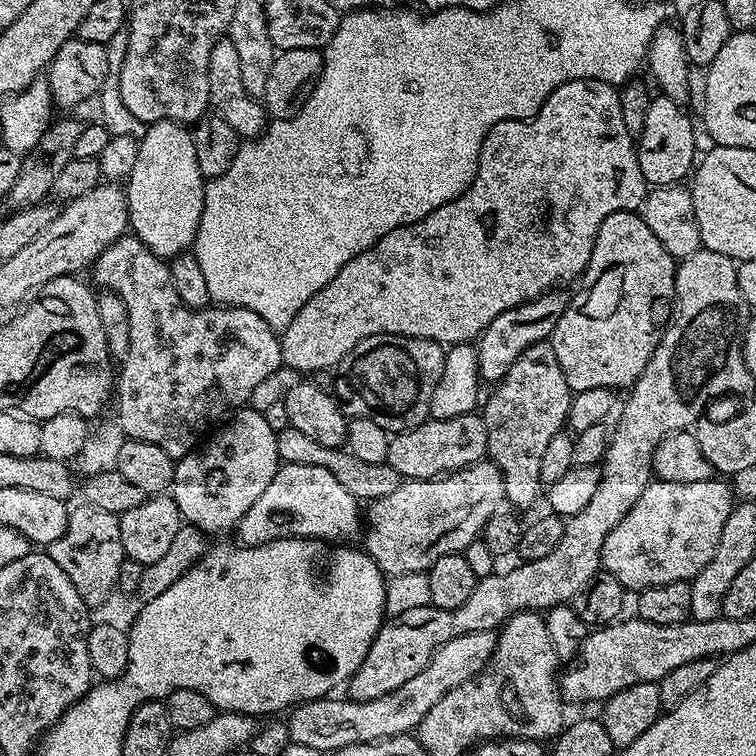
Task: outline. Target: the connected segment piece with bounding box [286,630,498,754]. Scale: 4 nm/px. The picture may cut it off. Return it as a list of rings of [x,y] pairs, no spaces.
[[[470,630],[470,634],[458,634],[458,638],[442,642],[442,646],[434,650],[430,662],[426,662],[426,666],[418,670],[418,674],[414,674],[410,682],[405,682],[398,686],[398,690],[382,694],[382,698],[374,698],[370,702],[347,698],[305,700],[287,713],[289,738],[294,743],[312,746],[321,754],[332,754],[342,746],[411,733],[422,722],[422,718],[430,714],[431,708],[445,694],[450,694],[450,690],[454,690],[454,686],[462,686],[462,682],[474,678],[488,665],[488,660],[496,649],[497,639],[497,633],[493,630]]]

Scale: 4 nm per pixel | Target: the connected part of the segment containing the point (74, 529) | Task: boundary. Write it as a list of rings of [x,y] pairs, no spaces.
[[[87,502],[69,513],[66,532],[48,546],[48,553],[75,584],[89,608],[102,605],[115,591],[119,568],[125,559],[122,550],[120,518],[117,513],[100,510]]]

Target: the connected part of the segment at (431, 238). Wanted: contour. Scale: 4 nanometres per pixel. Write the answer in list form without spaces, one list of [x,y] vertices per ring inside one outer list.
[[[568,80],[565,84],[559,84],[553,92],[546,98],[546,102],[538,110],[538,114],[534,114],[531,120],[503,120],[498,122],[484,135],[484,144],[480,148],[480,165],[476,171],[476,177],[470,182],[470,186],[458,198],[454,198],[450,202],[446,202],[442,206],[438,206],[438,210],[434,210],[430,214],[426,214],[426,218],[422,218],[413,224],[404,224],[401,228],[390,230],[390,234],[386,234],[374,246],[370,246],[370,250],[366,250],[362,254],[358,254],[350,262],[346,262],[346,266],[342,266],[342,270],[338,270],[338,274],[334,274],[334,278],[326,286],[322,286],[322,290],[318,290],[318,294],[314,294],[312,298],[304,306],[302,310],[298,310],[298,314],[294,314],[294,318],[290,322],[290,326],[286,326],[280,333],[280,349],[282,350],[282,358],[284,359],[283,367],[293,368],[296,372],[324,372],[335,369],[337,364],[342,362],[342,358],[346,358],[346,354],[350,354],[350,350],[354,350],[354,346],[358,346],[358,342],[362,342],[371,336],[380,336],[386,334],[394,334],[395,336],[413,336],[414,338],[422,338],[423,340],[433,340],[436,344],[451,346],[453,344],[467,344],[475,341],[480,333],[484,331],[486,326],[490,326],[490,322],[494,322],[494,318],[498,318],[498,314],[502,314],[506,310],[510,310],[519,304],[530,302],[534,298],[544,295],[549,289],[556,290],[567,280],[575,281],[577,278],[583,277],[584,269],[590,262],[590,254],[594,250],[594,242],[598,230],[602,226],[602,222],[606,222],[606,218],[612,212],[636,212],[643,209],[644,197],[648,195],[650,186],[642,178],[642,170],[638,166],[638,158],[636,157],[636,140],[632,139],[629,131],[626,130],[625,121],[622,118],[622,102],[620,101],[620,92],[617,85],[607,84],[601,80]]]

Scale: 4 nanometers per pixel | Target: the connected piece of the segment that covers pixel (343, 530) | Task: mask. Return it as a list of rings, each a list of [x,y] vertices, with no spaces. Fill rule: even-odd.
[[[281,463],[276,469],[270,486],[258,494],[254,506],[242,514],[234,535],[241,545],[253,548],[275,540],[297,538],[323,538],[325,541],[348,542],[352,536],[352,523],[362,516],[362,508],[356,496],[322,466],[302,466]],[[320,536],[325,536],[320,537]],[[328,539],[328,540],[327,540]]]

